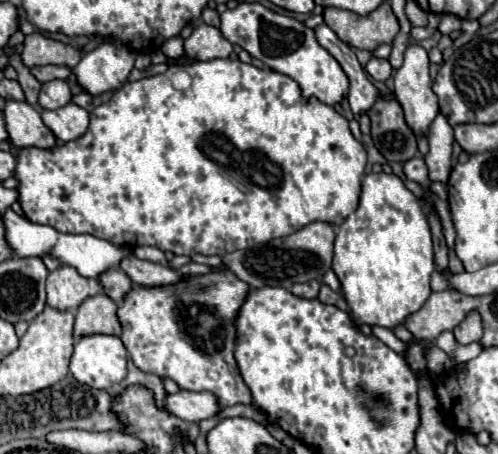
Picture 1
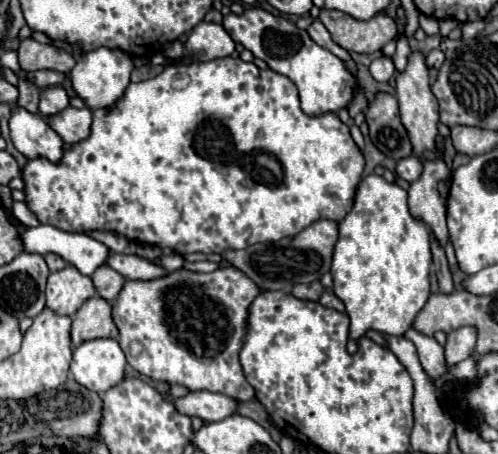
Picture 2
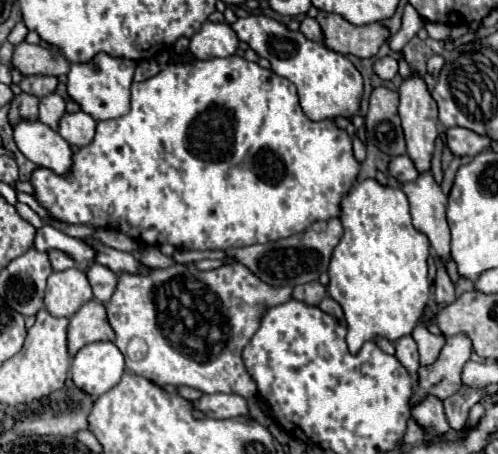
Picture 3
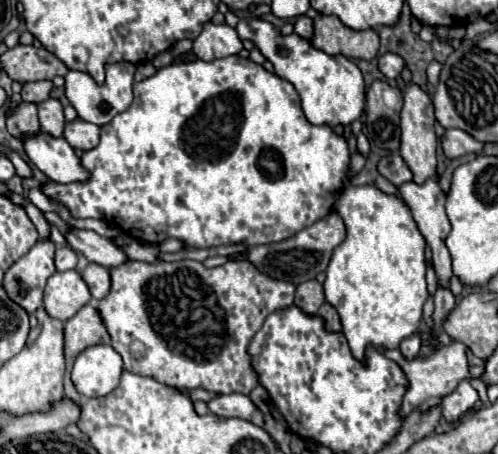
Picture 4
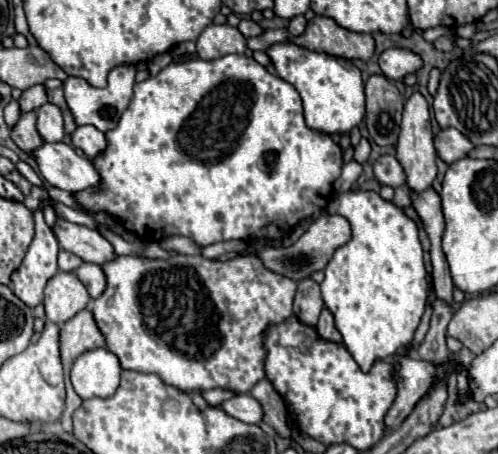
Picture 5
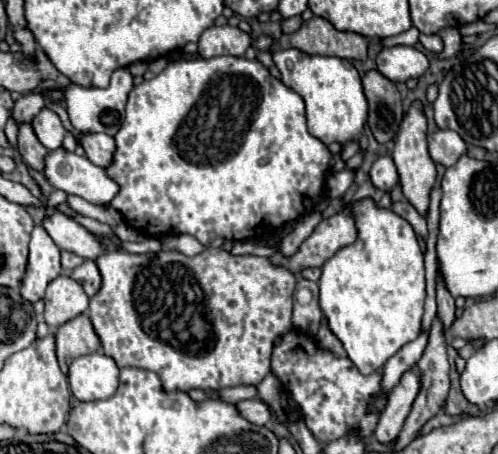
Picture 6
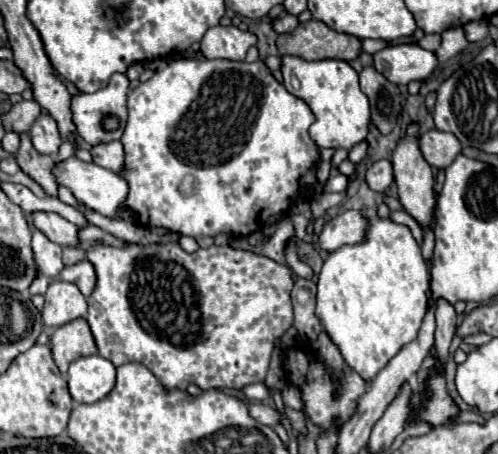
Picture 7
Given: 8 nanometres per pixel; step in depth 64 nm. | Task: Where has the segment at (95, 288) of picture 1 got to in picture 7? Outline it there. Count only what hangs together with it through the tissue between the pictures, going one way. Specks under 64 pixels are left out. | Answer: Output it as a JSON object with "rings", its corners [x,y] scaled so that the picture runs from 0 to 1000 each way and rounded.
{"rings":[[[104,621],[88,648],[88,714],[100,722],[129,718],[153,700],[173,696],[173,656],[141,621]]]}

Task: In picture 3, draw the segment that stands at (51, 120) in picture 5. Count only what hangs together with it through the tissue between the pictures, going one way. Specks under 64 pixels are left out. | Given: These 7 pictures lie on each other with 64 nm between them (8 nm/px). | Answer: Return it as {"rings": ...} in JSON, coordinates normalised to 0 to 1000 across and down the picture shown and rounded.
{"rings":[[[96,207],[80,220],[80,269],[96,273],[104,286],[116,286],[120,256],[133,251],[133,229],[116,207]]]}

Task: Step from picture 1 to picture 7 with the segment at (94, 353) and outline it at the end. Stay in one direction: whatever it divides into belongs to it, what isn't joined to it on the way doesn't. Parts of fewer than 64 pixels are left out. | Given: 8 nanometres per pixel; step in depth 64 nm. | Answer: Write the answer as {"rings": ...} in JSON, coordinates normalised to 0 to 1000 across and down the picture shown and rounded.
{"rings":[[[189,780],[157,789],[137,815],[137,859],[149,885],[185,890],[205,881],[233,841],[233,811],[221,793]]]}

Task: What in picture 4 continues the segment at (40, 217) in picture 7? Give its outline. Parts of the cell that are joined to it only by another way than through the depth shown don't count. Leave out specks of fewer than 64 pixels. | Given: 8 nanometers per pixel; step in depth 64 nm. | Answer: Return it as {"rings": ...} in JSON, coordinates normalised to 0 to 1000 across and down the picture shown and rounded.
{"rings":[[[141,502],[129,524],[137,529],[137,542],[153,555],[165,559],[177,577],[229,590],[253,573],[253,559],[217,524],[185,511],[185,507],[157,507]]]}

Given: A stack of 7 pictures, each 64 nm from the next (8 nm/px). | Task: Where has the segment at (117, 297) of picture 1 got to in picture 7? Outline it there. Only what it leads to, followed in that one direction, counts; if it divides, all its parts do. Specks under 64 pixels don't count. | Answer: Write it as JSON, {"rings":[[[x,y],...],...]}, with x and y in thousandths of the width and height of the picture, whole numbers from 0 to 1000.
{"rings":[[[165,573],[157,581],[145,581],[145,586],[133,586],[116,608],[112,617],[129,617],[129,621],[145,621],[161,634],[161,643],[169,652],[181,652],[181,643],[189,639],[189,626],[193,626],[193,604],[189,604],[189,586],[177,577],[177,573]]]}

